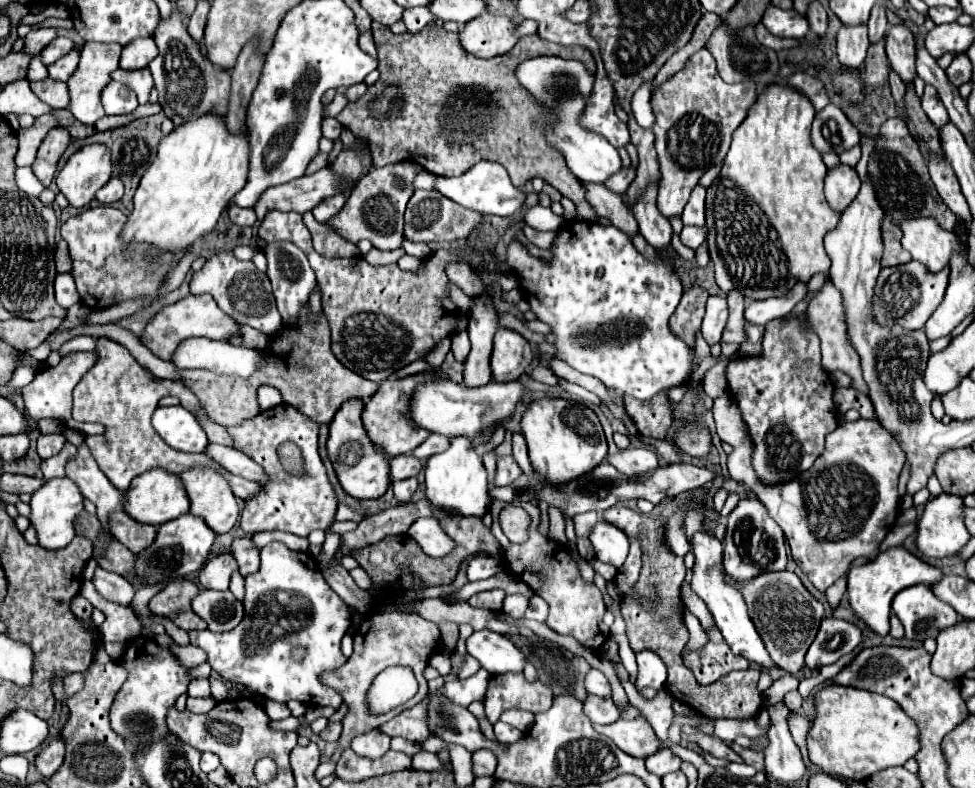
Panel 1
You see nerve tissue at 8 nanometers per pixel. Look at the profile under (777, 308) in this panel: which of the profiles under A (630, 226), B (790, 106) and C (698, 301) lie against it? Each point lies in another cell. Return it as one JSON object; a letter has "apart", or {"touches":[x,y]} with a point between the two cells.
{"A":"apart","B":{"touches":[778,296]},"C":"apart"}

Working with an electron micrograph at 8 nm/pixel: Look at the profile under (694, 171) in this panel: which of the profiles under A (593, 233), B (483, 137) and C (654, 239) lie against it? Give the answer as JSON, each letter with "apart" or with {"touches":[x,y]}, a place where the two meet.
{"A":"apart","B":"apart","C":{"touches":[657,206]}}

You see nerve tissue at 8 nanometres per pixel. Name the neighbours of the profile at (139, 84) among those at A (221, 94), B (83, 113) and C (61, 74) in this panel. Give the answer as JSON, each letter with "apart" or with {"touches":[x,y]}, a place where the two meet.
{"A":{"touches":[151,76]},"B":{"touches":[112,72]},"C":"apart"}

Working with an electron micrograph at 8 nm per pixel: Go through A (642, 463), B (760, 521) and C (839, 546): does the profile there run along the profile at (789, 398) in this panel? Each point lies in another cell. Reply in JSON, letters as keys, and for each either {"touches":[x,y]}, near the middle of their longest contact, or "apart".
{"A":"apart","B":"apart","C":{"touches":[752,449]}}

